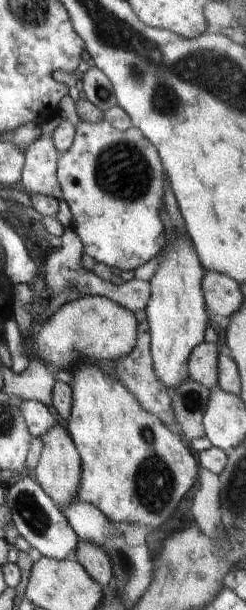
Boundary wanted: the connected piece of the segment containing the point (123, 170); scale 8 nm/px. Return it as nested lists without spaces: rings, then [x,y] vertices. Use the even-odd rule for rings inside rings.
[[[103,120],[99,123],[79,122],[71,147],[58,162],[58,182],[62,186],[63,198],[72,213],[71,227],[82,240],[86,252],[108,267],[131,271],[155,257],[163,247],[163,223],[159,219],[163,195],[163,167],[157,148],[135,126],[127,131],[112,128]]]

